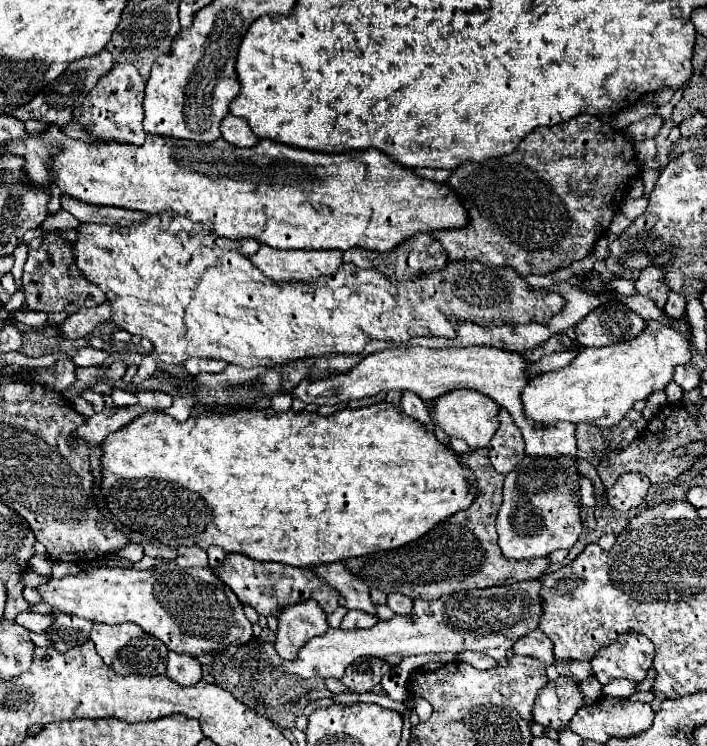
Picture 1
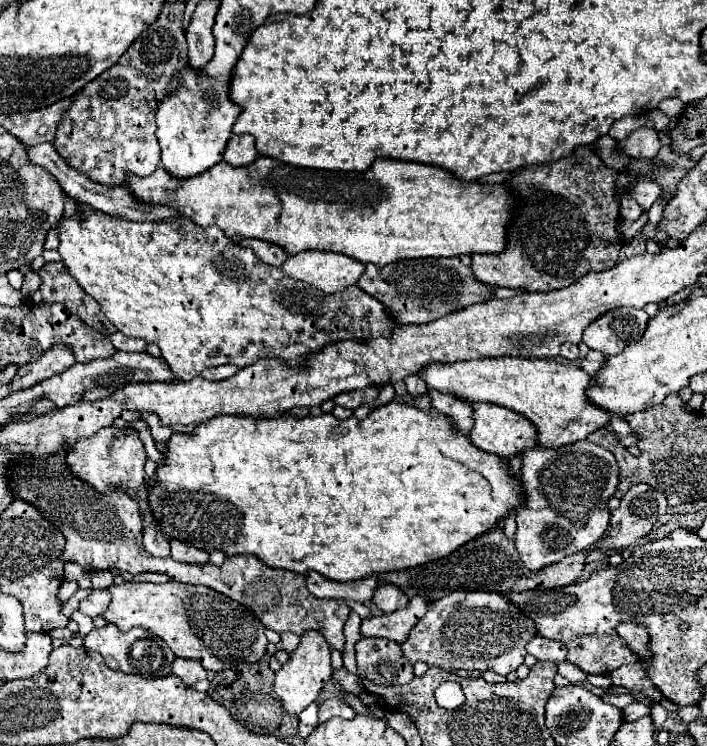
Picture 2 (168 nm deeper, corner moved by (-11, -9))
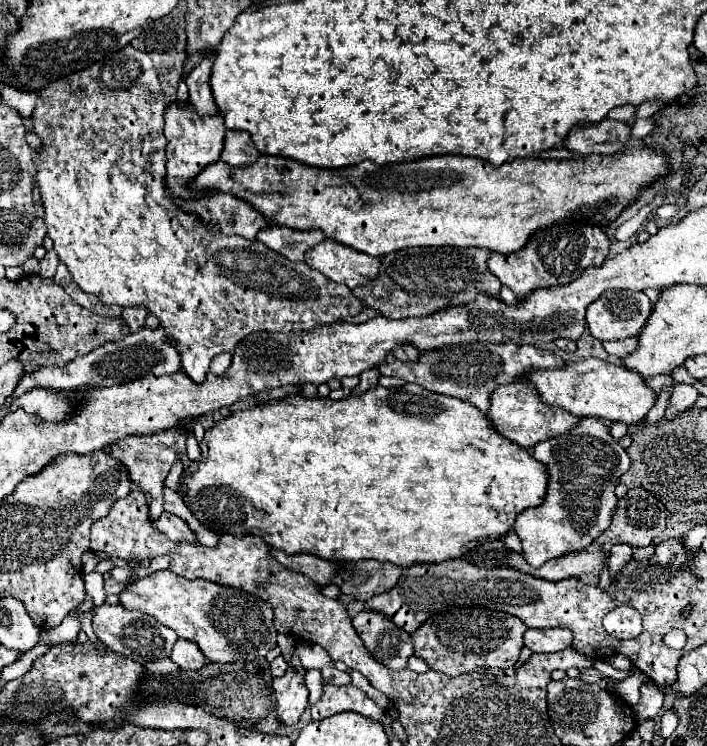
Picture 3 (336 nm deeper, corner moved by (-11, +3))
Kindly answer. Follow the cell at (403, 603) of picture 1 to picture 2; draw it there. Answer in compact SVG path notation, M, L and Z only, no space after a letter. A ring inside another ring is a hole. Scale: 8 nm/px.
M379 584L375 596L373 596L373 602L383 610L383 612L395 612L395 610L401 610L407 606L409 598L399 590L395 588L393 584Z

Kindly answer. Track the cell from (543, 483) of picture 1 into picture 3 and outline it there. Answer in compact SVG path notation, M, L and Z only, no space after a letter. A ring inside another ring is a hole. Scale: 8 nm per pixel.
M583 418L567 436L549 438L533 446L533 456L547 464L549 488L541 506L523 510L515 520L515 534L523 542L523 558L529 566L541 568L559 556L585 550L611 522L617 506L615 484L629 470L629 456L609 434L609 428L595 418Z

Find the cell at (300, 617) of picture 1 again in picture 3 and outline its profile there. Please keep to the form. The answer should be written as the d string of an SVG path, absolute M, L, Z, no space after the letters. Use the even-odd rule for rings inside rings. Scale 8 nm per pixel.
M287 670L285 676L273 680L275 694L275 712L277 720L285 726L293 726L299 722L303 710L307 708L309 690L299 672Z

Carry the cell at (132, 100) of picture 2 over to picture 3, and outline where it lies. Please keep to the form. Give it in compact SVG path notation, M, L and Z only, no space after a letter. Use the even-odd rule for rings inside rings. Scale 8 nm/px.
M125 46L123 50L115 52L115 56L107 56L107 60L97 60L95 64L71 72L69 76L63 76L63 80L49 82L43 90L37 92L37 104L33 110L33 132L41 140L41 152L35 158L35 168L37 168L37 186L43 198L43 220L47 226L47 236L53 240L53 250L59 254L59 260L69 268L73 280L79 284L79 288L87 294L95 294L101 302L105 304L119 304L119 306L139 306L145 304L149 312L153 312L159 320L165 332L177 342L177 348L181 352L183 366L181 370L193 380L193 382L203 382L211 360L225 352L231 352L243 336L259 330L267 332L301 332L301 330L311 330L319 324L331 324L331 322L341 322L347 316L357 316L363 310L363 304L355 300L351 290L347 286L335 284L325 280L325 276L305 262L289 262L287 258L271 252L265 244L261 242L249 242L239 236L223 236L223 234L211 234L207 224L201 220L195 222L193 214L183 212L179 206L175 206L167 196L165 196L165 136L163 136L163 112L167 108L165 94L161 90L161 82L157 78L155 66L151 64L151 58L133 48Z

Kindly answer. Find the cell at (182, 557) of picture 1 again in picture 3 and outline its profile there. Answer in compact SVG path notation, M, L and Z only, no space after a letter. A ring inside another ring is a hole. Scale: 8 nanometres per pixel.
M163 512L157 520L153 520L153 526L163 532L169 540L175 540L175 542L181 542L181 540L195 540L193 532L189 530L189 526L175 514L171 512Z

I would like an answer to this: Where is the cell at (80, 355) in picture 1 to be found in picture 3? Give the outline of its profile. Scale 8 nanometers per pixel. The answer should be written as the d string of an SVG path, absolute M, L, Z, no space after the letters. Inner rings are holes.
M157 326L155 330L141 328L139 332L127 334L125 338L121 338L117 342L105 342L103 346L91 350L87 356L79 356L79 358L71 360L71 364L67 364L63 368L57 368L57 366L37 368L31 376L23 376L19 380L19 386L13 392L11 400L15 400L15 396L21 396L23 392L27 392L35 386L47 386L47 388L59 388L59 390L75 390L75 388L83 388L83 386L99 388L103 384L115 386L115 384L131 382L141 376L147 376L147 374L157 376L157 374L173 374L179 370L181 370L181 354L179 354L175 342L167 338L163 326Z

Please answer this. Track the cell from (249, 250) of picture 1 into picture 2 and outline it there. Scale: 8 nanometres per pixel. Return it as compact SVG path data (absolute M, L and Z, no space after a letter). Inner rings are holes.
M239 238L237 240L239 246L243 248L251 248L255 252L255 256L259 256L265 264L279 268L285 260L287 260L287 252L267 240L257 240L257 238Z

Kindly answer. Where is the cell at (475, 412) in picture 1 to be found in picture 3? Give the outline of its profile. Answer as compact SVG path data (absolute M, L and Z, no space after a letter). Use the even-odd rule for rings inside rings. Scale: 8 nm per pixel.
M517 380L515 384L497 388L491 394L491 408L487 412L487 418L493 422L493 426L505 438L509 438L515 444L521 444L523 448L533 448L537 442L543 442L547 438L555 438L555 436L563 436L569 430L573 430L581 420L567 410L547 406L535 392L537 390L529 380Z

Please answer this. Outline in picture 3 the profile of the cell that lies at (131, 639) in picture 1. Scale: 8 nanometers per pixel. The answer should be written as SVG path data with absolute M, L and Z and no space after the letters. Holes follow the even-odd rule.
M101 604L99 608L95 608L91 626L93 626L97 638L107 648L111 648L113 652L119 652L139 664L145 664L145 660L155 662L161 658L169 658L171 648L177 642L177 634L173 630L169 630L167 626L159 624L151 614L145 614L139 610L127 610L121 604L117 604L117 606Z

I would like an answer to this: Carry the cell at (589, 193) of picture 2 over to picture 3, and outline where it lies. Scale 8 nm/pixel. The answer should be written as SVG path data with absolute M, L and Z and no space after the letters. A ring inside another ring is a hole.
M563 224L551 226L543 232L535 232L525 248L515 254L491 254L489 268L501 280L503 286L511 288L519 300L527 298L533 290L549 288L557 284L569 284L577 280L585 268L601 266L609 254L611 240L605 234L605 228L591 224Z

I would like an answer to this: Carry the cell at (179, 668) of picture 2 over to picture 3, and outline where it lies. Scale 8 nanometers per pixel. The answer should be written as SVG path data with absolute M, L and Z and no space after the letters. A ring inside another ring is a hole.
M179 638L175 642L169 658L183 670L199 670L205 664L205 656L203 656L203 652L199 652L199 646L195 642L183 640L183 638Z

